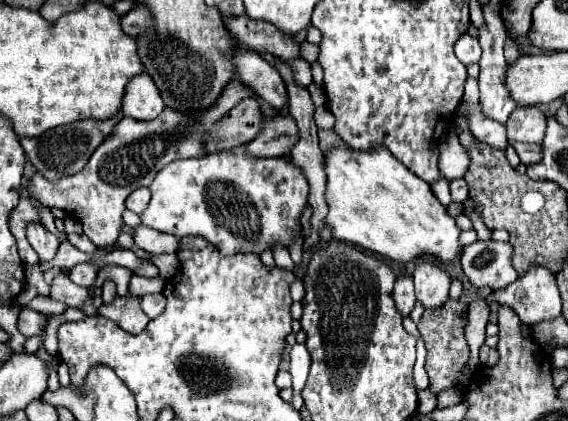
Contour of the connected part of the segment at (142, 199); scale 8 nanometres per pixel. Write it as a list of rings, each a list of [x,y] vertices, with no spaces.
[[[139,188],[139,190],[135,190],[135,192],[129,194],[129,198],[127,198],[125,204],[127,204],[127,208],[133,210],[135,214],[141,214],[141,212],[147,208],[149,200],[151,200],[149,188]]]

